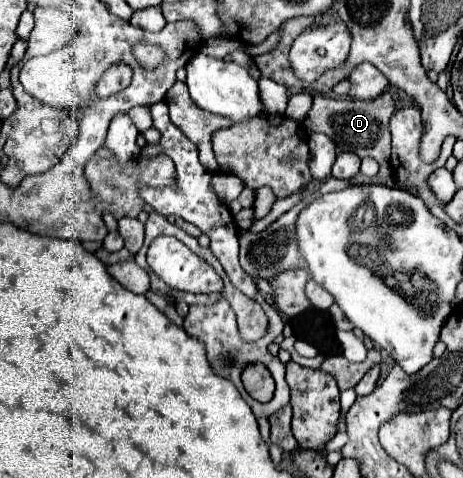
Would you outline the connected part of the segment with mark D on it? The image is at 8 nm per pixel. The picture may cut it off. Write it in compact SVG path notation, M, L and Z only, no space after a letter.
M383 93L373 101L355 101L355 99L331 99L323 95L313 95L313 107L305 119L307 131L317 131L337 145L337 151L351 151L363 157L373 157L379 161L379 179L385 181L391 175L389 155L391 155L391 133L389 119L395 113L395 103L391 93Z

